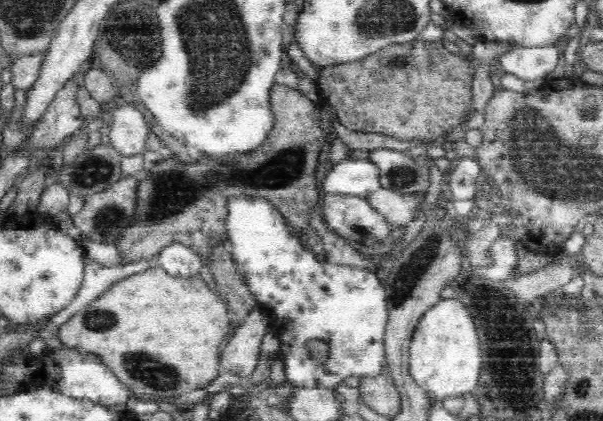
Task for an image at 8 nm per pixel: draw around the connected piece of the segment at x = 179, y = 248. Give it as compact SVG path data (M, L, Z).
M169 243L158 255L157 263L167 274L175 277L193 276L203 269L201 258L182 243Z

